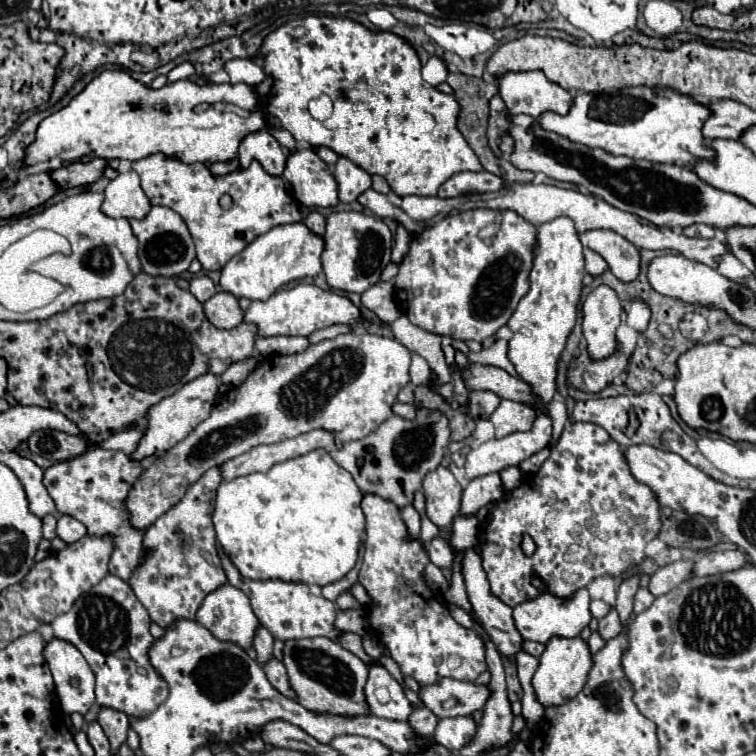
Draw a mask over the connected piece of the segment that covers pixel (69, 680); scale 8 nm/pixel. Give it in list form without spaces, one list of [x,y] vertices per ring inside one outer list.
[[[52,638],[44,646],[44,658],[46,658],[46,662],[52,670],[52,676],[54,676],[56,696],[58,696],[60,708],[66,714],[72,714],[72,712],[86,714],[88,708],[96,702],[96,698],[94,698],[94,672],[88,666],[88,662],[84,660],[84,656],[80,654],[80,650],[76,646],[72,646],[70,642],[66,642],[66,640]]]

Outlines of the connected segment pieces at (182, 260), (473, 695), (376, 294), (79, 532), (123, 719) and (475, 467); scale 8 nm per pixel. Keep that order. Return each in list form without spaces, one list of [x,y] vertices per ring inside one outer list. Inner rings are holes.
[[[152,206],[152,210],[142,220],[130,220],[132,230],[140,242],[140,262],[142,270],[152,276],[178,276],[188,270],[190,262],[196,258],[194,242],[188,232],[188,226],[184,224],[182,216],[176,214],[172,208],[166,206]]]
[[[442,678],[434,686],[422,686],[418,690],[420,702],[430,708],[438,718],[468,716],[482,710],[490,690],[474,682],[462,682],[454,678]]]
[[[378,282],[378,284],[374,284],[366,292],[362,292],[360,300],[386,326],[390,326],[402,314],[400,306],[396,302],[394,290],[392,290],[392,282]]]
[[[58,514],[58,536],[66,542],[66,544],[72,544],[80,538],[84,538],[88,534],[86,526],[82,522],[78,522],[76,518],[72,516],[66,516],[66,514]]]
[[[102,706],[98,710],[98,722],[104,728],[104,734],[108,736],[112,750],[116,752],[122,742],[126,742],[126,732],[130,728],[128,716],[122,714],[122,710],[110,710],[108,706]]]
[[[540,412],[530,432],[514,432],[514,434],[508,434],[504,438],[492,438],[492,440],[480,444],[478,448],[470,450],[468,456],[466,456],[466,464],[464,464],[466,478],[472,480],[472,478],[478,478],[478,476],[484,476],[484,474],[500,472],[500,470],[504,470],[508,466],[518,466],[522,460],[526,460],[532,454],[546,448],[550,438],[552,438],[552,420],[550,420],[550,416],[546,412]]]

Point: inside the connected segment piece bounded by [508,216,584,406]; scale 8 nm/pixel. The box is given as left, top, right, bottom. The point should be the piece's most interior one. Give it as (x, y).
(548, 311)

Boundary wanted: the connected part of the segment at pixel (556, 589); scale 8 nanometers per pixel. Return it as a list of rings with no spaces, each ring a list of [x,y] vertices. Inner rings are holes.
[[[568,422],[560,442],[552,448],[552,454],[542,468],[536,474],[530,474],[522,486],[506,492],[502,500],[496,502],[492,520],[482,530],[482,566],[494,594],[508,606],[518,606],[538,594],[538,590],[530,584],[532,574],[538,574],[552,594],[570,598],[578,588],[588,586],[588,582],[598,576],[620,576],[632,566],[638,566],[646,558],[646,544],[656,538],[658,530],[658,500],[648,486],[634,480],[620,444],[596,424]],[[524,534],[532,536],[536,544],[536,552],[532,556],[524,556],[522,552]]]

